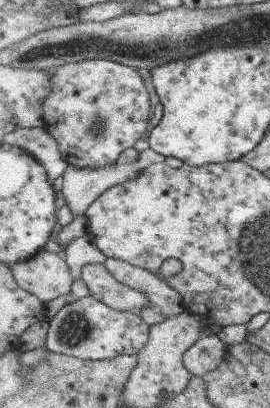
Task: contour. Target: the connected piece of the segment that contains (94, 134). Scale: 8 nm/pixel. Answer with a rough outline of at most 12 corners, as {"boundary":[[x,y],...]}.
{"boundary":[[137,68],[50,70],[47,131],[69,159],[115,163],[145,137]]}

